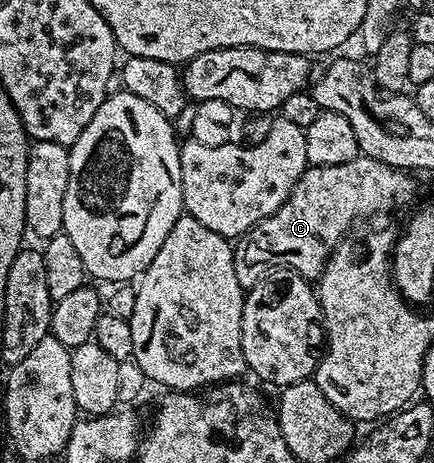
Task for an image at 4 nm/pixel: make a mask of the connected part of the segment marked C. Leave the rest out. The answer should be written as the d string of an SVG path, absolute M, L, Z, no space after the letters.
M363 154L355 156L350 162L342 162L342 166L305 168L296 185L290 190L286 202L282 202L282 206L278 206L278 210L274 210L274 214L262 218L262 222L258 222L253 228L246 230L235 241L232 252L238 282L241 283L244 290L253 288L262 278L260 268L264 268L263 270L288 268L309 282L319 281L330 254L353 225L363 221L360 220L363 216L372 216L375 212L388 212L395 204L404 204L411 198L416 184L408 176L411 175L407 171L391 168L389 164L383 164Z

